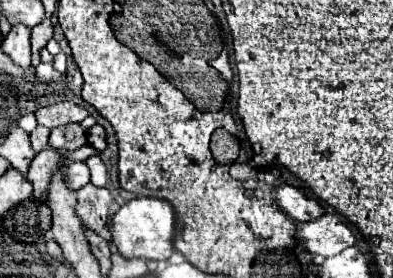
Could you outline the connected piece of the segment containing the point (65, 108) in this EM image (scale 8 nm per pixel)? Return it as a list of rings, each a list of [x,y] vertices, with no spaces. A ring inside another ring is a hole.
[[[53,103],[53,105],[47,105],[43,109],[37,109],[35,111],[35,117],[37,117],[37,123],[43,125],[43,127],[57,127],[57,125],[65,125],[65,123],[79,123],[87,117],[87,109],[75,105],[75,103]]]

